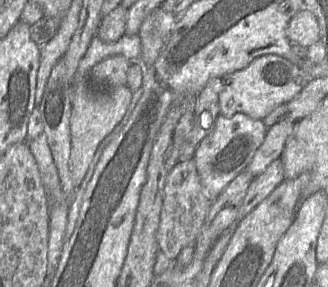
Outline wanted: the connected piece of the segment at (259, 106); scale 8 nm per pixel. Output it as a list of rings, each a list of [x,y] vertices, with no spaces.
[[[274,54],[260,56],[254,59],[246,68],[226,74],[222,77],[223,87],[219,94],[220,114],[231,117],[243,113],[255,120],[262,120],[275,108],[287,104],[295,98],[311,78],[297,65]]]

